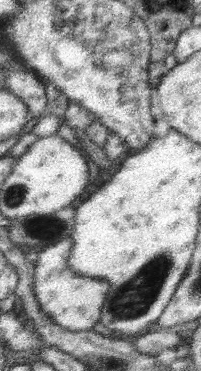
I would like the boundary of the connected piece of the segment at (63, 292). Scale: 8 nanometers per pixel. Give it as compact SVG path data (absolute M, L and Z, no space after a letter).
M68 238L42 249L35 271L34 289L36 289L43 310L55 322L66 329L78 332L93 330L102 321L112 285L108 281L102 281L102 278L83 276L69 264L69 257L73 253L75 243L74 238Z

